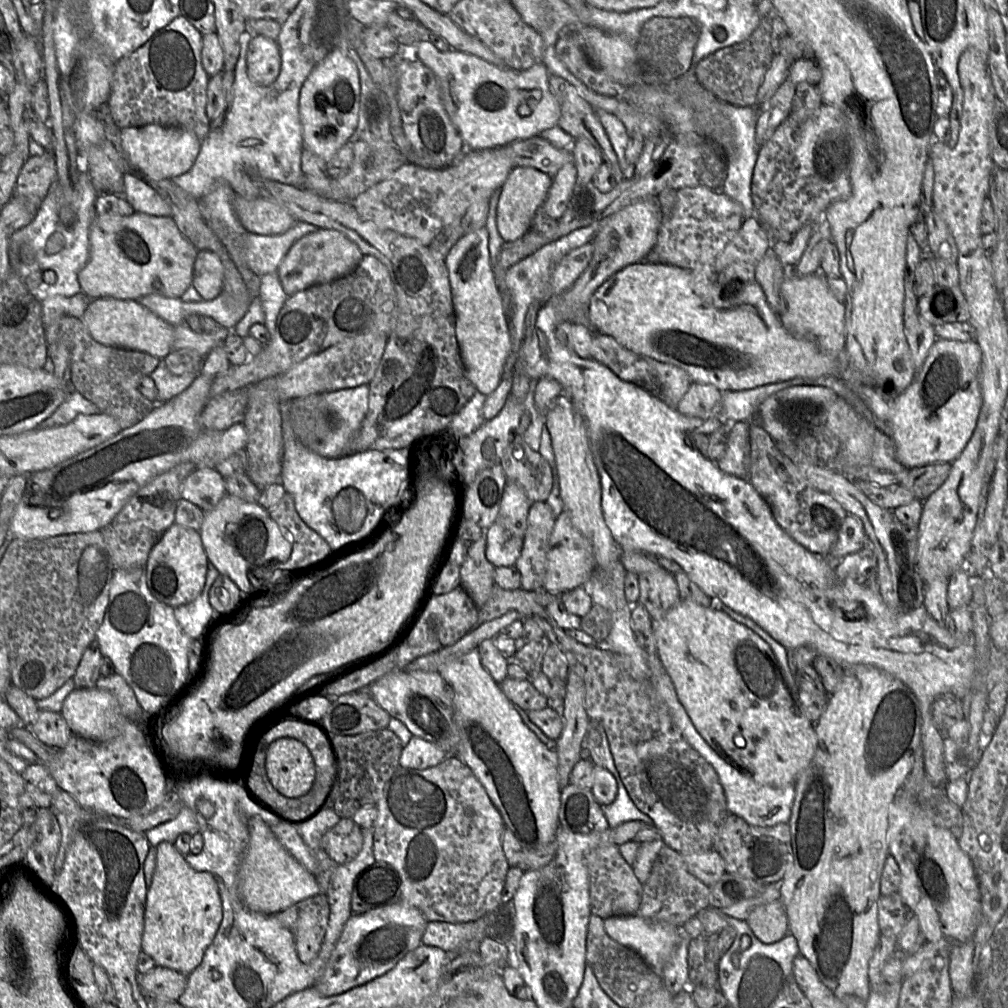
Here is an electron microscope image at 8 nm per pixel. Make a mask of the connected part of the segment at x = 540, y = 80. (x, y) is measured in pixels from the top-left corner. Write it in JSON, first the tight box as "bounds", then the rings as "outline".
{"bounds":[416,40,560,150],"outline":[[[430,40],[417,45],[416,58],[438,77],[444,107],[464,141],[465,150],[492,149],[526,140],[558,124],[560,106],[551,92],[548,82],[550,74],[543,62],[525,71],[503,69],[475,55],[458,50],[441,52]]]}

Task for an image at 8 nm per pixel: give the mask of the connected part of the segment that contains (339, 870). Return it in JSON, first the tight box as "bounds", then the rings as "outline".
{"bounds":[315,828,376,968],"outline":[[[364,828],[361,832],[363,844],[360,852],[350,862],[335,867],[326,892],[330,914],[320,951],[315,958],[322,959],[324,968],[347,920],[353,915],[351,894],[355,879],[376,862],[373,854],[373,828]]]}

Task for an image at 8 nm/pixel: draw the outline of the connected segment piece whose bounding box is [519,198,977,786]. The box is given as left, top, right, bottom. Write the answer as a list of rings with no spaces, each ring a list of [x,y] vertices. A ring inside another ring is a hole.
[[[647,198],[647,199],[642,199],[642,200],[637,200],[623,208],[621,208],[620,210],[616,211],[615,213],[603,218],[602,220],[600,220],[598,222],[599,227],[597,230],[597,233],[594,237],[594,239],[592,240],[592,245],[593,245],[593,255],[592,258],[590,260],[589,265],[587,266],[587,268],[585,269],[585,271],[582,273],[582,275],[575,281],[575,283],[572,285],[572,287],[570,289],[568,289],[566,292],[564,292],[561,296],[553,296],[548,302],[546,302],[539,310],[538,314],[537,314],[537,319],[534,325],[534,328],[532,329],[532,331],[530,331],[529,333],[526,334],[526,336],[524,337],[521,349],[519,351],[519,356],[522,356],[522,358],[524,359],[524,364],[525,364],[525,369],[528,373],[528,375],[530,376],[530,379],[542,379],[542,378],[552,378],[556,381],[558,381],[560,383],[560,385],[562,386],[565,395],[567,395],[569,397],[569,399],[574,403],[577,411],[580,413],[580,415],[584,418],[585,422],[586,422],[586,426],[587,426],[587,430],[588,430],[588,436],[589,436],[589,442],[590,442],[590,449],[591,449],[591,453],[596,465],[596,468],[598,470],[599,476],[600,476],[600,481],[601,481],[601,488],[602,488],[602,495],[601,495],[601,506],[602,506],[602,512],[603,512],[603,516],[604,516],[604,520],[606,522],[606,525],[608,527],[608,529],[610,530],[613,538],[615,539],[615,541],[618,543],[618,545],[621,547],[621,549],[623,551],[634,551],[634,552],[643,552],[646,554],[651,554],[651,555],[655,555],[655,556],[661,556],[661,557],[665,557],[667,559],[673,560],[674,562],[676,562],[679,566],[681,566],[682,570],[691,578],[692,581],[694,581],[708,596],[710,596],[712,599],[715,600],[720,600],[722,603],[724,603],[726,606],[730,607],[731,609],[733,609],[736,612],[739,612],[743,615],[748,616],[749,618],[751,618],[754,622],[756,622],[760,627],[762,627],[765,631],[767,631],[776,641],[778,641],[781,645],[783,645],[787,650],[793,650],[796,649],[798,647],[801,646],[809,646],[811,648],[813,648],[817,654],[819,655],[824,655],[827,656],[831,659],[833,659],[834,661],[836,661],[840,666],[842,666],[843,668],[847,668],[847,667],[853,667],[853,666],[857,666],[857,665],[867,665],[867,666],[873,666],[876,667],[882,671],[884,671],[885,673],[897,678],[898,680],[900,680],[901,682],[903,682],[905,685],[907,685],[911,691],[914,693],[914,695],[916,696],[919,705],[920,705],[920,712],[921,712],[921,718],[922,718],[922,725],[921,725],[921,747],[923,750],[923,755],[924,755],[924,764],[925,764],[925,772],[926,772],[926,776],[928,777],[928,779],[937,786],[945,786],[948,782],[948,778],[946,775],[946,771],[945,771],[945,760],[944,760],[944,753],[943,753],[943,739],[944,739],[944,735],[942,734],[942,732],[937,728],[936,724],[934,723],[933,720],[933,716],[932,716],[932,704],[935,701],[935,699],[941,695],[944,694],[951,694],[953,696],[955,696],[956,698],[963,700],[963,698],[972,690],[973,685],[974,685],[974,680],[977,674],[977,664],[976,664],[976,659],[975,659],[975,645],[971,644],[971,643],[967,643],[967,642],[960,642],[958,641],[956,638],[953,637],[952,633],[949,631],[949,629],[947,628],[947,626],[943,626],[940,625],[934,618],[932,618],[930,616],[930,614],[928,613],[928,611],[926,610],[925,606],[921,606],[917,609],[915,609],[912,612],[906,613],[906,614],[896,614],[894,612],[892,612],[889,607],[887,606],[887,604],[884,602],[878,588],[877,588],[877,578],[875,580],[875,584],[858,584],[857,582],[855,582],[852,578],[845,578],[845,579],[839,579],[836,576],[835,573],[835,563],[830,560],[827,556],[825,555],[817,555],[817,554],[813,554],[812,552],[808,551],[806,548],[804,548],[802,545],[798,544],[796,541],[794,541],[776,522],[776,520],[774,519],[774,516],[772,514],[772,511],[770,509],[770,507],[768,506],[767,502],[762,498],[762,496],[756,491],[756,489],[753,487],[753,485],[749,482],[749,480],[745,479],[745,478],[740,478],[734,475],[730,475],[725,473],[724,471],[722,471],[719,467],[717,462],[709,459],[708,457],[706,457],[705,455],[703,455],[695,446],[693,446],[693,435],[695,435],[696,433],[698,433],[698,431],[696,431],[694,429],[694,424],[702,424],[701,421],[697,420],[695,417],[689,417],[689,416],[684,416],[684,415],[680,415],[680,412],[678,411],[678,409],[674,409],[669,407],[668,405],[666,405],[662,400],[658,399],[657,397],[651,395],[650,393],[648,393],[647,391],[645,391],[644,389],[638,387],[635,384],[626,382],[621,380],[610,368],[608,368],[607,366],[605,366],[604,364],[593,360],[593,359],[588,359],[588,358],[581,358],[578,355],[576,355],[574,352],[572,352],[571,350],[569,350],[566,346],[564,346],[562,343],[560,343],[556,337],[556,328],[557,326],[565,321],[561,320],[561,317],[558,315],[558,299],[557,298],[561,298],[566,305],[580,305],[580,306],[587,306],[587,311],[588,311],[588,304],[590,299],[592,298],[593,294],[595,293],[595,291],[606,281],[608,280],[611,276],[613,276],[615,273],[617,273],[618,271],[620,271],[621,269],[623,269],[624,267],[628,266],[628,265],[632,265],[635,263],[639,263],[641,261],[643,261],[646,256],[648,255],[648,253],[651,251],[651,249],[654,247],[655,243],[656,243],[656,239],[657,239],[657,235],[658,235],[658,231],[659,231],[659,227],[662,223],[662,211],[661,211],[661,207],[658,203],[658,199],[657,198]]]

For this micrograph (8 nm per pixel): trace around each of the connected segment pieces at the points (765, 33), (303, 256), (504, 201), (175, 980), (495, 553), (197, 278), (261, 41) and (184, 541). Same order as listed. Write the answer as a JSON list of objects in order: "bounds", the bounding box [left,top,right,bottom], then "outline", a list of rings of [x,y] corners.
[{"bounds":[696,16,774,107],"outline":[[[762,16],[759,25],[748,38],[701,59],[696,66],[699,83],[721,101],[736,106],[755,107],[758,89],[774,57],[771,19],[772,16]]]},{"bounds":[277,228,363,296],"outline":[[[319,228],[293,244],[277,272],[283,289],[290,296],[313,285],[332,282],[350,274],[363,256],[358,245],[342,232]]]},{"bounds":[497,167,553,242],"outline":[[[514,167],[502,185],[502,192],[497,210],[498,231],[505,242],[513,242],[522,237],[530,228],[533,217],[543,206],[553,176],[532,167]]]},{"bounds":[138,966,187,1001],"outline":[[[162,966],[138,974],[138,984],[148,998],[168,1001],[178,1001],[185,991],[187,979],[187,975]]]},{"bounds":[485,481,531,567],"outline":[[[507,481],[496,520],[485,530],[486,557],[494,567],[512,566],[518,560],[531,504],[520,485]]]},{"bounds":[192,251,224,301],"outline":[[[199,251],[192,285],[204,301],[216,298],[223,287],[224,269],[219,257],[210,251]]]},{"bounds":[247,35,281,86],"outline":[[[258,35],[247,50],[247,73],[251,81],[261,86],[272,84],[281,69],[280,48],[276,40]]]},{"bounds":[145,523,208,608],"outline":[[[173,523],[151,549],[145,564],[150,593],[160,602],[177,608],[195,600],[206,579],[208,558],[197,530]]]}]

